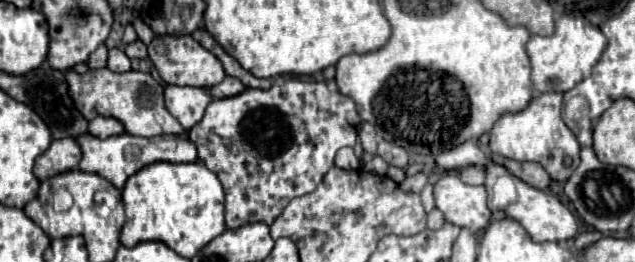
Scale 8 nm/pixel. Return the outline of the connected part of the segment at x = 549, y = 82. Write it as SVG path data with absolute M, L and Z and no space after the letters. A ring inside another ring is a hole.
M561 16L555 22L555 32L551 36L531 36L527 42L527 54L531 58L531 82L539 92L567 92L579 80L589 76L593 64L601 58L605 50L605 36L599 28L591 26L587 20Z

